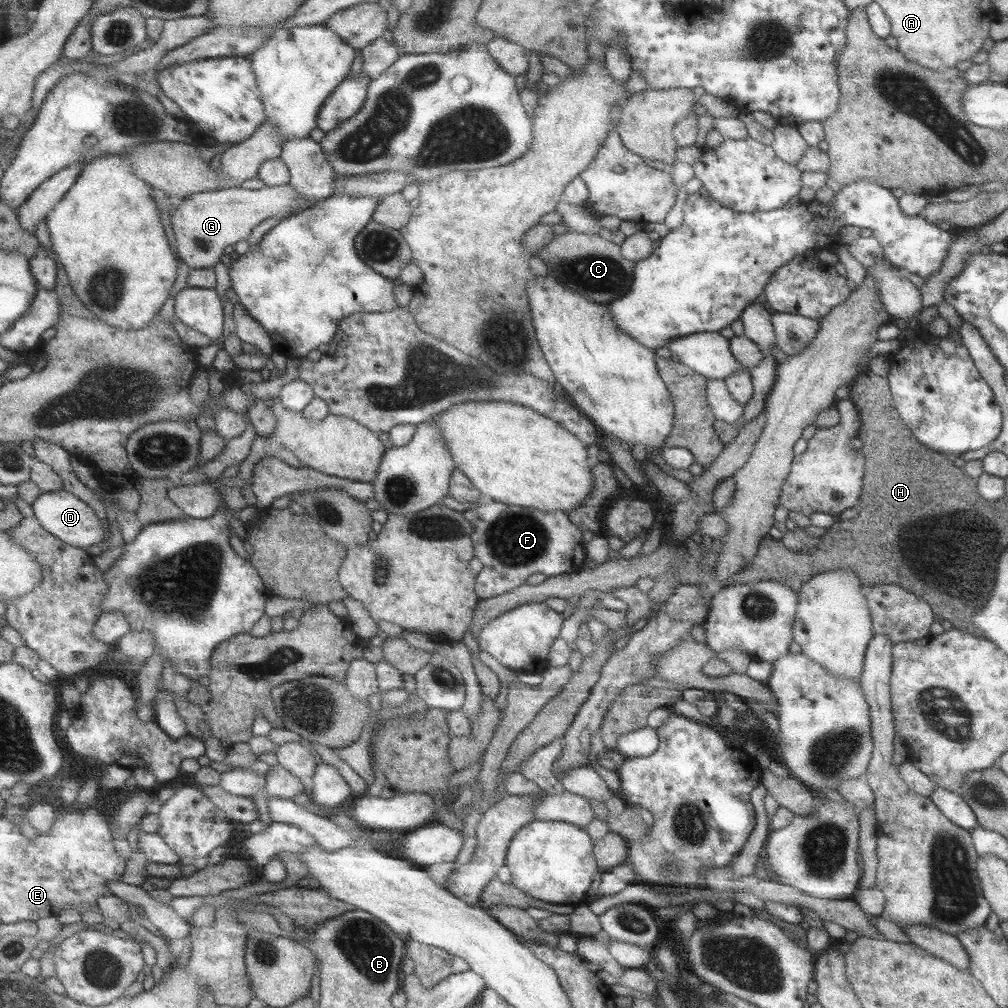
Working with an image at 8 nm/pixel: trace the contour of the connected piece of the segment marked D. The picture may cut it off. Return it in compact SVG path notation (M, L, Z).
M67 489L47 491L42 493L32 505L40 523L61 540L84 549L104 542L106 535L104 524L100 521L94 508L75 493L69 492Z

